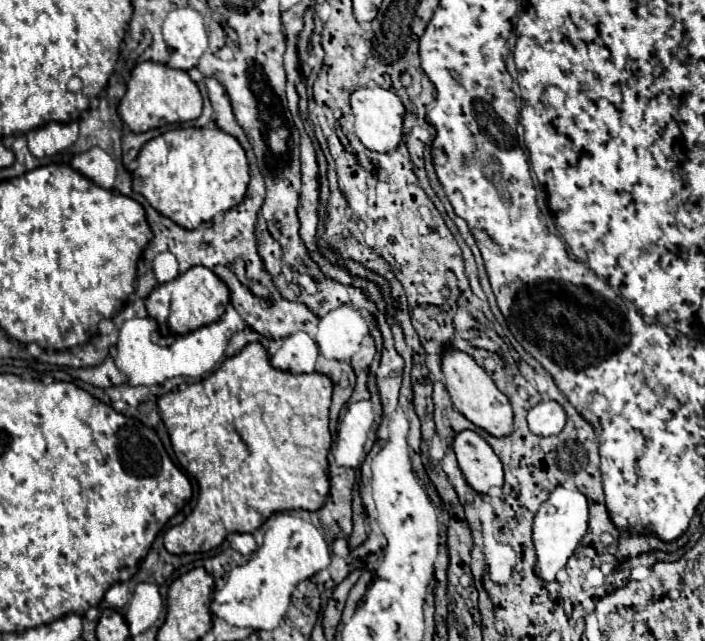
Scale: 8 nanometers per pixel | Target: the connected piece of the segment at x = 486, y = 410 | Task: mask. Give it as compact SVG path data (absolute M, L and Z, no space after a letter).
M448 350L442 358L442 372L446 378L446 390L450 392L454 408L466 416L472 424L486 430L490 436L506 438L514 430L514 412L510 400L496 388L492 378L464 352Z

